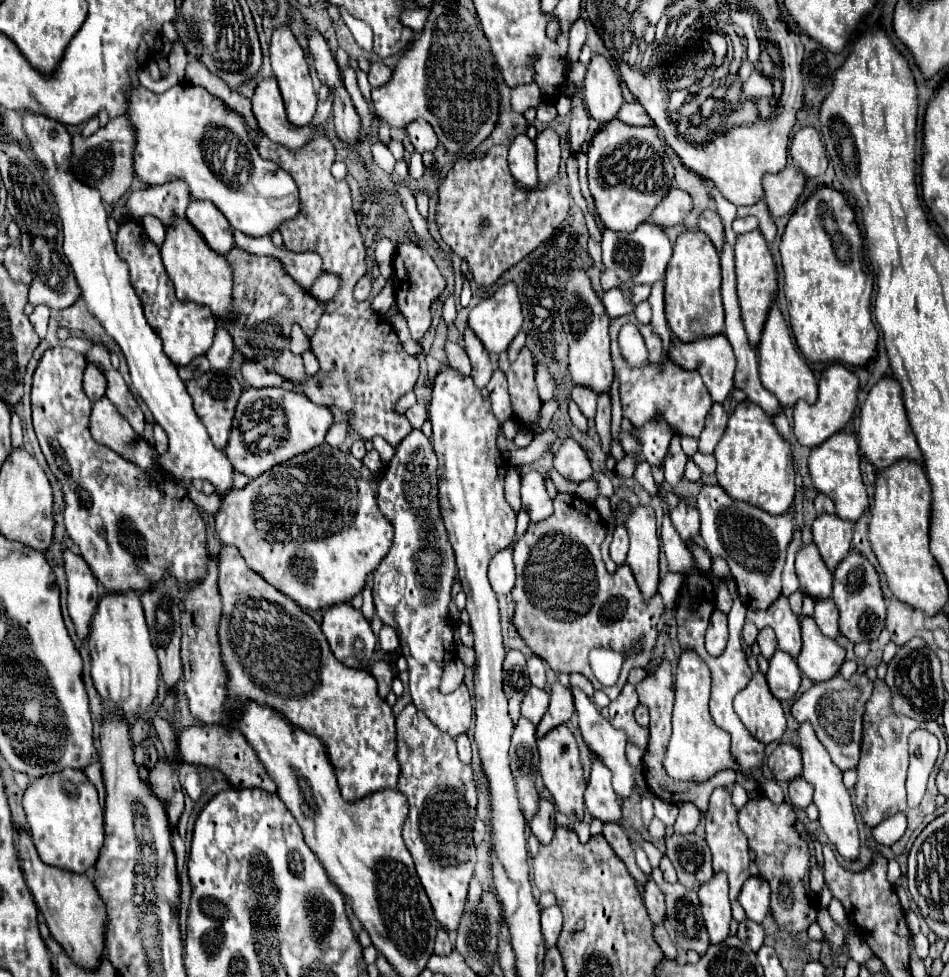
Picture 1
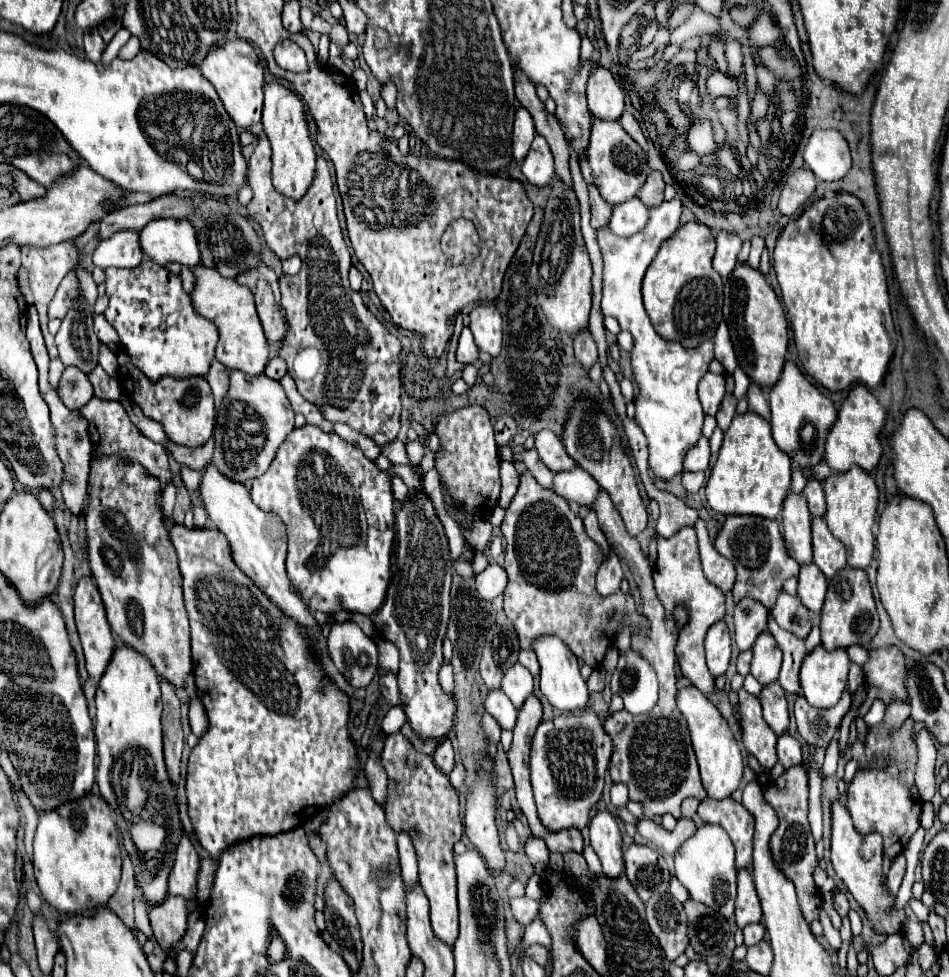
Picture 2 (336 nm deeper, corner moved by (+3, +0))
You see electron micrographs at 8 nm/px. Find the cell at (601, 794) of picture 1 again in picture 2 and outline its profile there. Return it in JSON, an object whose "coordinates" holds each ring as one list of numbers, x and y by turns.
{"coordinates":[[597,812,589,828,591,846,603,864,603,874,607,878,619,878,625,870,625,864,621,850,621,832,615,816,609,812]]}

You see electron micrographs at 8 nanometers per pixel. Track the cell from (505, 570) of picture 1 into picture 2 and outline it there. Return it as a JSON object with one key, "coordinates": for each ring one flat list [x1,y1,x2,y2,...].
{"coordinates":[[489,564,481,574,477,574,477,592,483,600,495,600,503,594,507,584,507,572,499,564]]}

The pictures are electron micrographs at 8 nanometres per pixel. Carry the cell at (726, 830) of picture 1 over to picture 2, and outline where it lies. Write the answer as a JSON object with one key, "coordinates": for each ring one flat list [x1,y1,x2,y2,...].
{"coordinates":[[725,798,701,800,697,814,707,824,719,824,729,834,737,850,737,868,751,868,751,844,753,844,753,816,743,808,743,804]]}

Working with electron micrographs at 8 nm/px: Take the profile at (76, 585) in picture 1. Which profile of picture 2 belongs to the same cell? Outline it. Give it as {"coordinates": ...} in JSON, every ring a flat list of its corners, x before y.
{"coordinates":[[81,578,79,584,75,586,75,622,77,622,77,630,79,630,79,638,83,644,83,652,85,652,85,660,87,660,87,672,91,676,91,680,97,684,105,672,105,668,109,666,109,660,113,656,115,650,115,638,113,632,107,624,105,618,105,606,101,600,101,594,93,582,93,578]]}

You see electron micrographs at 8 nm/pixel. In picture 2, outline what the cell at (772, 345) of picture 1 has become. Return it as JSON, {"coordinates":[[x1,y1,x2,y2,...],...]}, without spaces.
{"coordinates":[[787,362,779,382,769,390,769,406,771,406,771,428,777,446,785,454,789,454,789,458,801,468,817,466,825,454,827,432,837,420,835,404,827,396,823,396,793,362]]}

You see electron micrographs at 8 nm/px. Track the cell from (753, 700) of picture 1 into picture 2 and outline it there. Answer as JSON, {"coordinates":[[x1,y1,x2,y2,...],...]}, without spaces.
{"coordinates":[[743,688,739,690,739,704,743,716,743,744,745,748,759,760,759,764,771,770,777,764,777,736,765,724,761,716,761,704,757,696,747,694]]}

